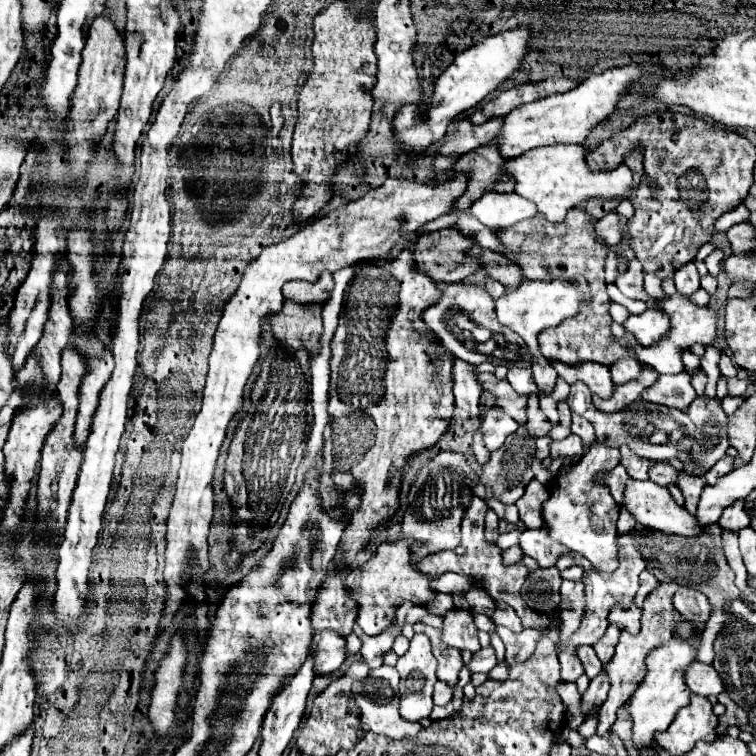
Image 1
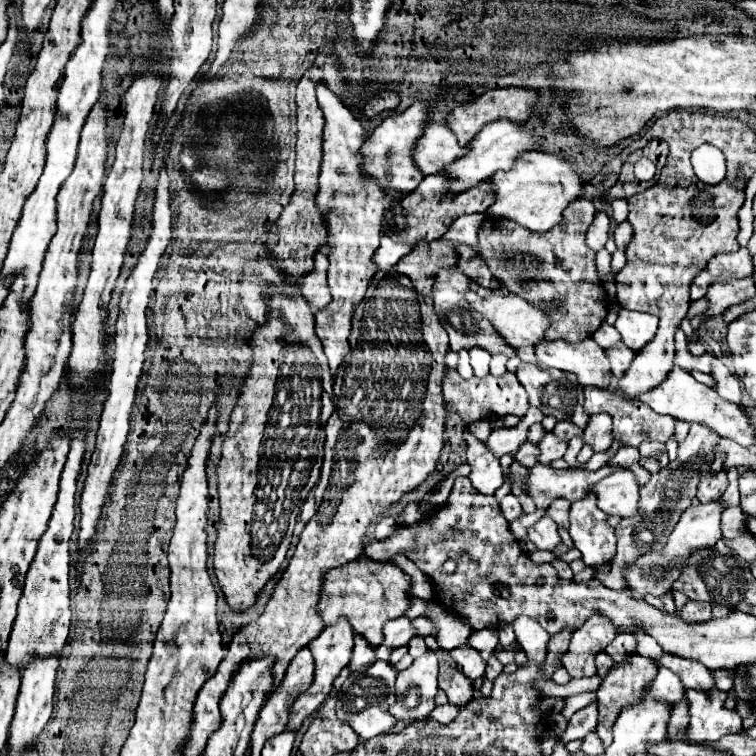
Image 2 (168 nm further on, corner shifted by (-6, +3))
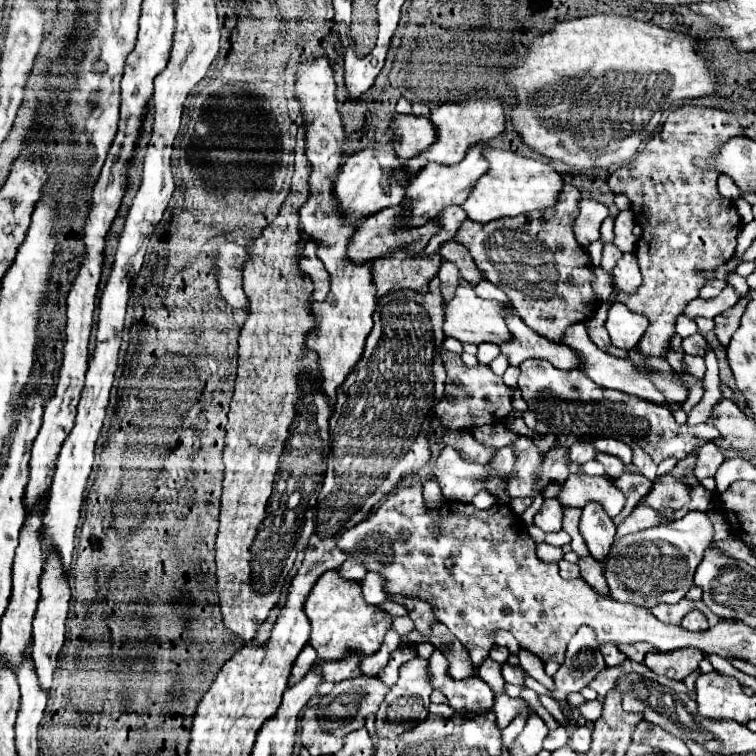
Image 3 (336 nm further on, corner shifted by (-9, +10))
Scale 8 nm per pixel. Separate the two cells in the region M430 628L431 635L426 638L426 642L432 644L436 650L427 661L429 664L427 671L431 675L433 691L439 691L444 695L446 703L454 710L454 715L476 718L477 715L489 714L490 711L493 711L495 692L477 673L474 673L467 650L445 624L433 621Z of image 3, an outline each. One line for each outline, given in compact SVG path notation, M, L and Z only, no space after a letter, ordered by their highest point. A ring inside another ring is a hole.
M433 621L430 628L431 635L426 638L426 642L446 657L447 675L454 680L464 680L467 676L473 676L475 673L471 667L470 655L467 655L467 650L459 643L458 638L441 622Z
M437 650L427 662L433 691L444 695L446 703L454 710L454 715L476 718L477 715L493 711L495 692L477 673L464 680L451 679L451 676L447 675L446 657Z

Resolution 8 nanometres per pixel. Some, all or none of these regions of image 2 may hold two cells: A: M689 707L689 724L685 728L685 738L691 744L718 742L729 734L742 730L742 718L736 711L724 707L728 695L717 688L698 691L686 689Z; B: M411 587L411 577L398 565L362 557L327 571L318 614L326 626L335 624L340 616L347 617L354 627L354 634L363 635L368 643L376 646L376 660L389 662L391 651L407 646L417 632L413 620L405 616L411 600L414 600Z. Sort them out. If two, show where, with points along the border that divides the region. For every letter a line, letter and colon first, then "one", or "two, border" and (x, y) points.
A: one
B: two, border (404, 616), (389, 618), (384, 623), (382, 627), (382, 641), (376, 646)

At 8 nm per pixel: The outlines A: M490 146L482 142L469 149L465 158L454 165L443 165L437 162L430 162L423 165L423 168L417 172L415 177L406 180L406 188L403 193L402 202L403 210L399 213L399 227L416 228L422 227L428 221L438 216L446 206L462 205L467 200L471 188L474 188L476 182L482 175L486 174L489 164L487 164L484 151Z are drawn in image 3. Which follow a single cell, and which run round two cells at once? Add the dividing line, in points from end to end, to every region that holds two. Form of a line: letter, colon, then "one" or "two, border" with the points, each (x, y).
A: one

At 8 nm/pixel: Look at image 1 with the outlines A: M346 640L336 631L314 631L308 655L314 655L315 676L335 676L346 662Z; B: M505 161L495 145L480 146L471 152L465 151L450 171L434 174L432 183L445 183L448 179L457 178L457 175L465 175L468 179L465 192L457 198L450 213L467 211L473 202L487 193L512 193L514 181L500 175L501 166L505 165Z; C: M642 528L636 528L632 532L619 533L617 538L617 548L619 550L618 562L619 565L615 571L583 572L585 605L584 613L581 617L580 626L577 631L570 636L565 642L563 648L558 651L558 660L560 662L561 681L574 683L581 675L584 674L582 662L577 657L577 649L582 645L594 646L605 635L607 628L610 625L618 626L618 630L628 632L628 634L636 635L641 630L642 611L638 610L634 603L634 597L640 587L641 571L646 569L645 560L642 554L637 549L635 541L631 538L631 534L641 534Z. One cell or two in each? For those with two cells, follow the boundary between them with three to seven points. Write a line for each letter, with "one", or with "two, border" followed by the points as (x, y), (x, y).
A: one
B: one
C: two, border (633, 603), (625, 607), (621, 605), (615, 606), (607, 615), (610, 624)

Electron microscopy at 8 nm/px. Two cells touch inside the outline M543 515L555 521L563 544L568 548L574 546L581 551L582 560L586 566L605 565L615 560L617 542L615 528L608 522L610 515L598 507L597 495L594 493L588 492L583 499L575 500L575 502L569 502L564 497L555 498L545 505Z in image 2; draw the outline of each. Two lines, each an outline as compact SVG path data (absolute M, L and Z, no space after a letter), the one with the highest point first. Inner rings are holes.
M585 494L583 499L571 502L568 512L568 534L572 544L581 551L588 567L612 563L616 557L615 528L610 525L606 511L600 510L597 495Z
M564 497L555 498L549 501L548 505L545 505L544 516L550 517L555 521L558 533L562 539L562 543L572 548L572 540L570 534L568 534L568 512L570 509L571 502Z

